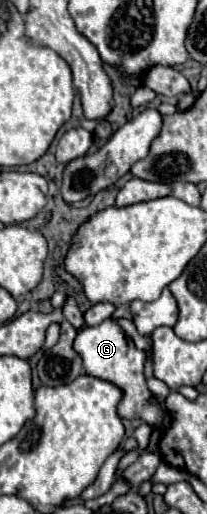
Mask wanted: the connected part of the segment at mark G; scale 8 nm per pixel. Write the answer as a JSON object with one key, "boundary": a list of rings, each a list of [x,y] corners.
{"boundary":[[[69,297],[67,303],[63,305],[63,315],[67,321],[71,321],[75,325],[75,329],[79,329],[79,333],[73,341],[73,349],[83,359],[85,375],[105,379],[123,391],[123,399],[119,401],[119,407],[117,407],[117,413],[121,419],[141,419],[141,421],[149,423],[151,427],[159,427],[165,419],[165,411],[149,401],[151,391],[147,389],[145,375],[143,375],[143,367],[145,367],[145,359],[147,359],[145,353],[133,345],[133,341],[123,333],[119,323],[113,319],[105,319],[97,327],[83,327],[85,325],[83,313],[79,311],[77,303],[71,303],[71,299],[73,297]]]}

